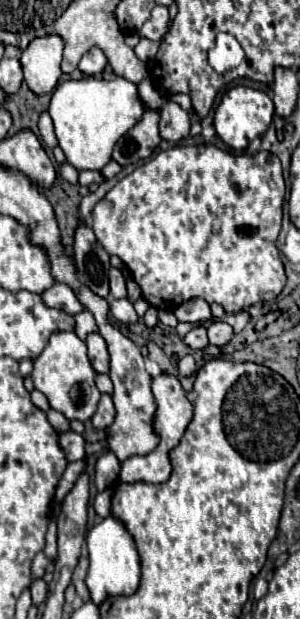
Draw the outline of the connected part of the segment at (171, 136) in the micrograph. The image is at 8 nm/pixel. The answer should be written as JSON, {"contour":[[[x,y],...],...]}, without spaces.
{"contour":[[[165,102],[165,106],[161,108],[161,122],[159,122],[161,138],[169,142],[179,142],[189,136],[189,126],[191,126],[189,114],[179,104]]]}

